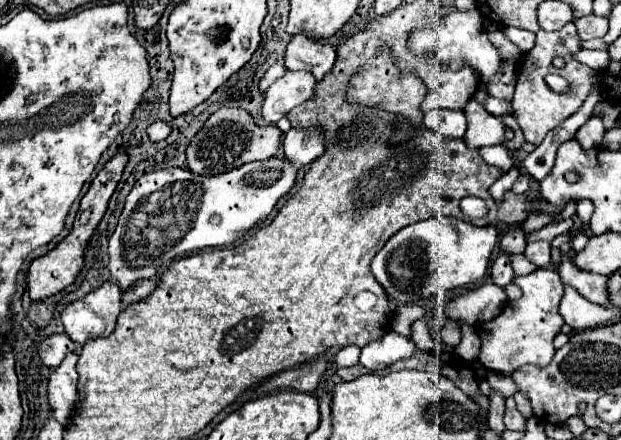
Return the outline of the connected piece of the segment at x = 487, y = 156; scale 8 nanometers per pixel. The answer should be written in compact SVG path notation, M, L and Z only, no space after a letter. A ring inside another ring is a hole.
M485 146L479 149L479 153L487 164L497 166L499 170L509 170L513 166L513 160L505 146Z

